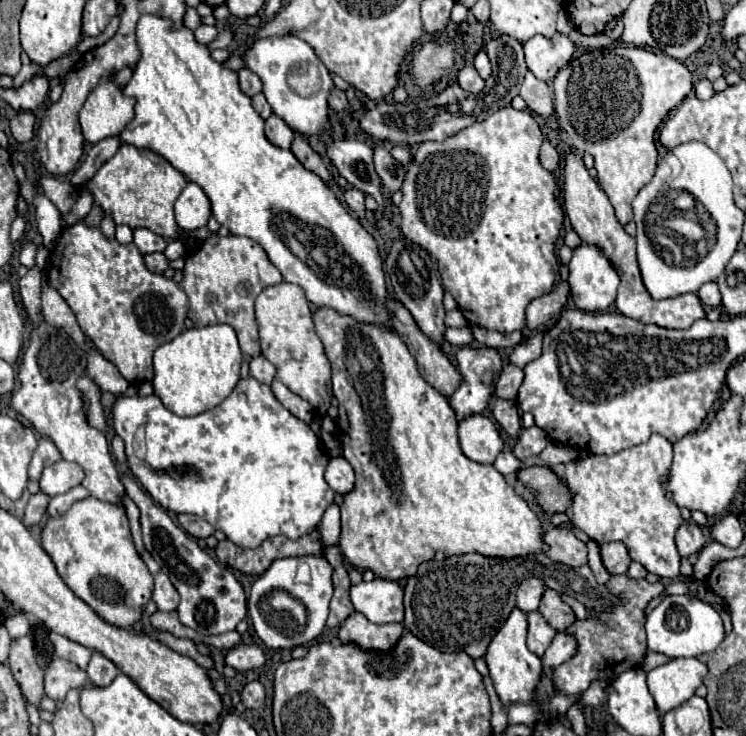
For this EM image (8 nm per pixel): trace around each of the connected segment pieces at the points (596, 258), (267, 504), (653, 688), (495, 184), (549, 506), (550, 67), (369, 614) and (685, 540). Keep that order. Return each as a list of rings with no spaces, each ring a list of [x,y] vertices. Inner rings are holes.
[[[585,241],[573,249],[573,257],[569,261],[569,287],[571,297],[581,311],[605,311],[615,301],[617,287],[619,287],[619,275],[613,271],[613,263],[601,255],[601,247],[593,247]]]
[[[241,379],[239,385],[233,389],[233,393],[223,401],[219,403],[217,407],[213,407],[213,411],[205,411],[205,413],[199,413],[199,415],[193,415],[193,417],[179,417],[175,413],[171,413],[157,395],[149,395],[149,397],[117,397],[115,405],[113,405],[113,429],[115,433],[123,439],[125,443],[125,453],[127,453],[127,461],[129,461],[129,467],[133,471],[133,475],[139,479],[139,483],[143,485],[143,489],[153,497],[155,503],[159,503],[161,507],[173,511],[173,513],[193,513],[193,515],[199,515],[201,519],[205,519],[207,523],[211,523],[213,527],[217,527],[219,531],[223,531],[227,535],[229,541],[233,541],[237,547],[243,547],[243,549],[249,549],[249,547],[259,547],[267,537],[275,537],[275,535],[287,535],[291,539],[299,539],[301,535],[309,533],[311,529],[315,529],[327,509],[327,505],[333,501],[333,495],[335,491],[327,485],[327,481],[323,479],[323,471],[327,467],[327,461],[329,461],[329,455],[327,451],[319,451],[319,439],[317,435],[307,427],[305,421],[297,419],[295,415],[291,415],[273,395],[273,391],[267,387],[267,385],[261,385],[257,379]],[[143,427],[145,431],[145,457],[137,457],[135,451],[133,451],[133,441],[135,441],[135,433]]]
[[[695,657],[671,659],[669,663],[655,667],[647,673],[647,687],[661,713],[679,707],[683,701],[695,695],[695,689],[707,675],[705,663]]]
[[[503,107],[489,115],[489,119],[481,123],[473,123],[473,127],[465,127],[465,131],[459,131],[457,135],[451,135],[449,139],[435,143],[435,141],[425,141],[419,145],[413,161],[407,167],[407,175],[403,181],[403,199],[399,203],[399,211],[403,217],[403,235],[411,239],[413,243],[421,245],[433,259],[437,259],[437,267],[441,273],[441,283],[443,287],[453,295],[457,301],[459,311],[467,319],[469,325],[481,325],[485,329],[495,329],[501,333],[511,333],[511,331],[521,331],[525,327],[525,307],[541,297],[547,295],[559,277],[559,261],[555,257],[555,241],[559,237],[559,229],[563,225],[563,209],[559,203],[553,199],[553,193],[557,189],[557,183],[553,179],[553,173],[545,171],[539,163],[539,147],[543,143],[543,133],[537,121],[529,111],[517,111],[513,107]]]
[[[545,465],[525,467],[517,471],[517,479],[525,487],[529,485],[539,505],[547,513],[565,513],[573,503],[573,491],[569,491],[567,483]]]
[[[559,33],[555,35],[555,39],[535,35],[523,45],[523,49],[529,71],[541,81],[553,81],[557,71],[565,67],[577,51],[575,43]]]
[[[373,579],[371,583],[351,585],[349,589],[355,611],[373,623],[403,621],[403,589],[397,581]]]
[[[683,523],[677,529],[675,543],[677,543],[677,549],[679,549],[681,557],[691,557],[693,553],[697,553],[697,551],[701,551],[705,547],[707,539],[705,539],[705,535],[703,535],[699,525],[695,525],[695,523]]]

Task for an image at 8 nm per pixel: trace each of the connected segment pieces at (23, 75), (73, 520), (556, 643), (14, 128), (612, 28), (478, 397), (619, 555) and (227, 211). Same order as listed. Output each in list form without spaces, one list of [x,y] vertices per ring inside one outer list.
[[[30,63],[29,65],[23,65],[19,73],[14,78],[13,88],[19,88],[27,79],[33,77],[39,69],[38,65]]]
[[[93,497],[77,501],[63,515],[47,519],[39,543],[55,563],[65,585],[81,601],[89,603],[101,619],[121,629],[133,629],[139,623],[145,605],[151,601],[153,575],[135,549],[123,505]]]
[[[559,631],[553,637],[549,649],[545,651],[543,665],[545,667],[559,667],[561,663],[569,661],[575,653],[577,653],[577,639],[573,639],[573,635],[569,635],[567,631]]]
[[[17,113],[11,119],[11,133],[19,143],[31,141],[35,131],[35,115],[33,113]]]
[[[619,15],[617,19],[611,19],[607,25],[605,25],[605,31],[603,31],[603,35],[607,35],[609,39],[619,39],[621,37],[621,31],[623,31],[623,17]]]
[[[463,347],[457,353],[457,367],[463,375],[461,387],[451,395],[449,403],[457,419],[481,413],[491,395],[491,381],[501,371],[501,357],[489,347]]]
[[[603,543],[601,545],[601,561],[611,575],[623,575],[631,563],[631,557],[623,543]]]
[[[143,15],[139,19],[137,45],[141,59],[123,89],[127,97],[137,101],[135,119],[121,133],[121,139],[165,157],[187,181],[197,183],[211,201],[213,217],[233,235],[255,239],[265,249],[269,261],[281,271],[283,279],[299,285],[315,307],[333,307],[357,321],[391,327],[385,309],[385,275],[375,239],[349,215],[335,193],[315,173],[307,171],[291,151],[279,149],[265,139],[265,121],[253,109],[251,99],[241,93],[237,71],[217,63],[207,45],[199,43],[191,29],[173,29],[173,23],[159,15]]]

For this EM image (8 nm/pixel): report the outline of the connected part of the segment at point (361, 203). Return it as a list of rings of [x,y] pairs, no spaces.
[[[347,187],[345,191],[345,203],[349,205],[349,209],[357,215],[357,217],[365,217],[365,197],[359,189]]]

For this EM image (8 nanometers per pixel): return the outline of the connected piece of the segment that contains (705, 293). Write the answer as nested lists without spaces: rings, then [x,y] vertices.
[[[705,283],[699,291],[697,291],[699,299],[703,305],[707,307],[719,307],[721,305],[721,293],[719,293],[719,287],[717,283]]]

